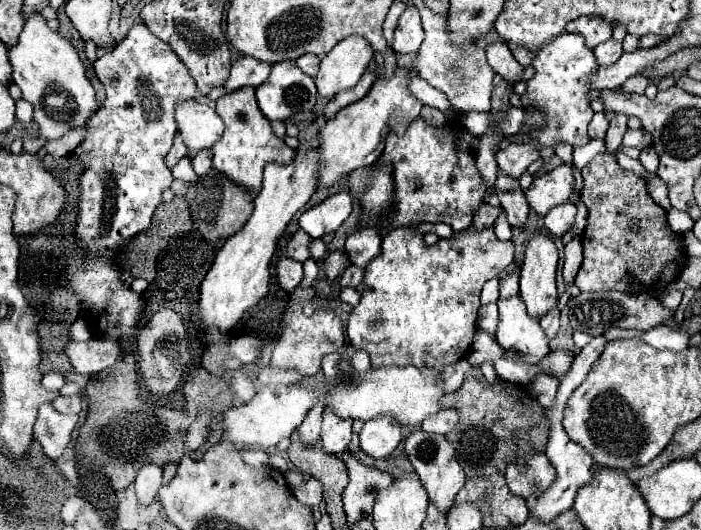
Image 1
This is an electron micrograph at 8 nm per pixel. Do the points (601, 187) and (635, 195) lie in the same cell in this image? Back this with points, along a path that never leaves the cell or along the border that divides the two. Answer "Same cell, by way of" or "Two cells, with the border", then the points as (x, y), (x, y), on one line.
Same cell, by way of (618, 192)

